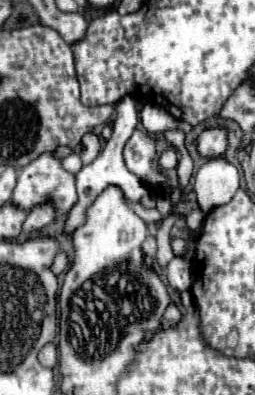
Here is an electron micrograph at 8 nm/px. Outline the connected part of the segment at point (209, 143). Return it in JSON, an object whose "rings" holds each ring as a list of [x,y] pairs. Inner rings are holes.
{"rings":[[[220,127],[214,129],[204,129],[198,137],[198,145],[196,145],[198,153],[202,157],[220,157],[226,151],[226,131]]]}

